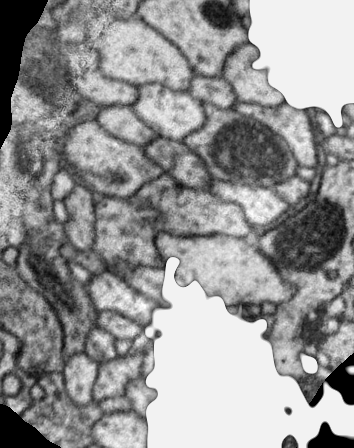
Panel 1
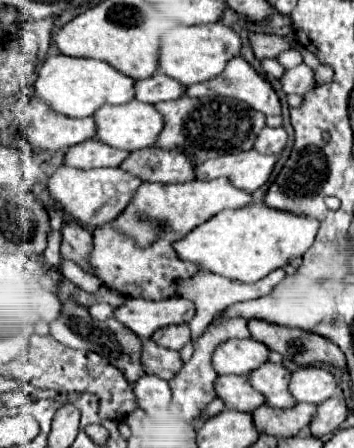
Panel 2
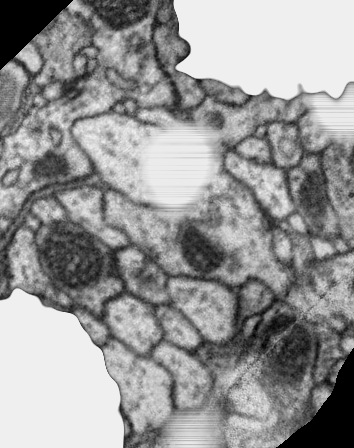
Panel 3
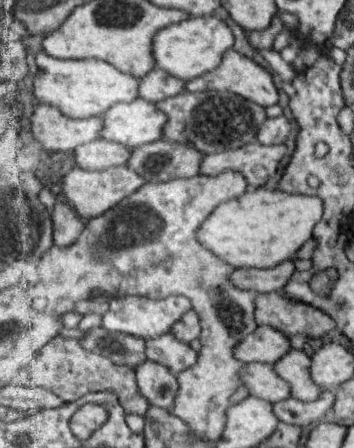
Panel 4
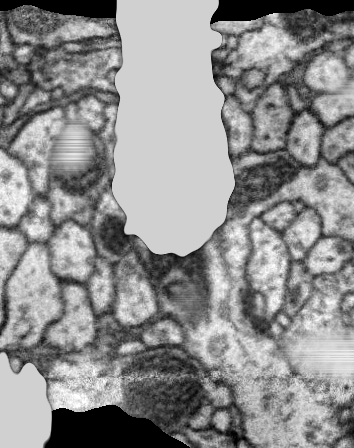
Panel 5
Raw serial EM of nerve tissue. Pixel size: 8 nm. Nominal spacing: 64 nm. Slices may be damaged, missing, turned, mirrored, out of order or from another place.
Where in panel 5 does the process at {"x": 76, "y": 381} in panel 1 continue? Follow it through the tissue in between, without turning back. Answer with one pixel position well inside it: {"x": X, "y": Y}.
{"x": 327, "y": 255}

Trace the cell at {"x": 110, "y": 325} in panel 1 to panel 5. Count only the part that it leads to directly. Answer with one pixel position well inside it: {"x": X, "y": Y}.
{"x": 280, "y": 216}

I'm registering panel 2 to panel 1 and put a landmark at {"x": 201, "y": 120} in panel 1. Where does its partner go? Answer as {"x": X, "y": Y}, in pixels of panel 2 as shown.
{"x": 153, "y": 120}

